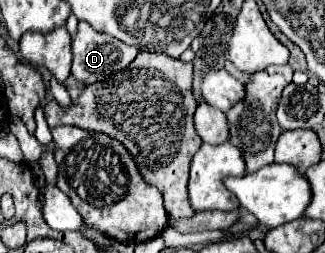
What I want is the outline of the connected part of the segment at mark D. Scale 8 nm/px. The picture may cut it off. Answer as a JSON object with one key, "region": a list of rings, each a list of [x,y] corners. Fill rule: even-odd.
{"region":[[[79,21],[79,31],[71,43],[73,47],[73,67],[71,67],[71,75],[81,83],[81,85],[91,85],[97,81],[105,81],[111,75],[115,75],[117,71],[125,69],[139,53],[137,47],[131,47],[107,33],[99,33],[93,27],[89,27],[89,23]],[[89,37],[89,39],[85,39]]]}

